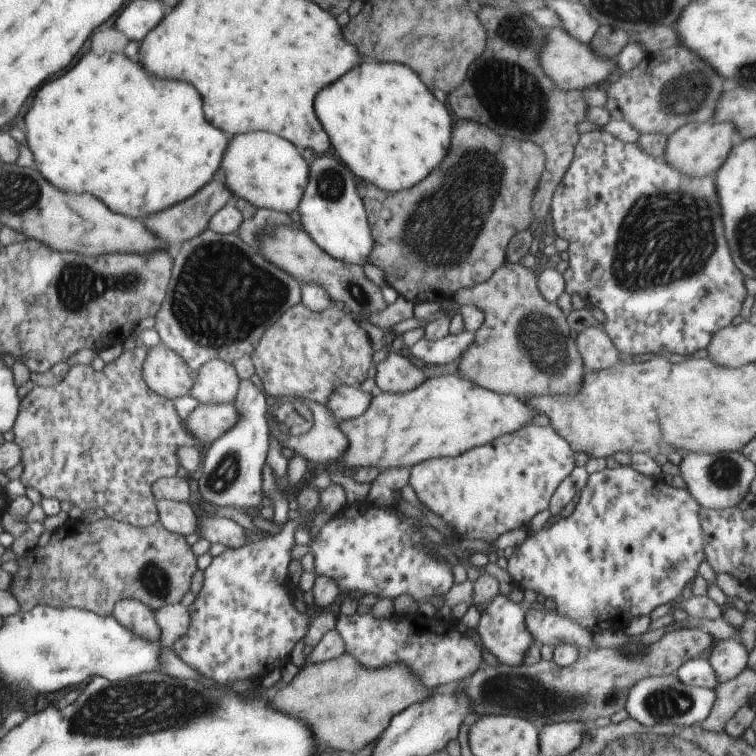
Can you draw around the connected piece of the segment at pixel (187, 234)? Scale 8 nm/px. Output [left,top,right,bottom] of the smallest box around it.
[144,171,233,248]

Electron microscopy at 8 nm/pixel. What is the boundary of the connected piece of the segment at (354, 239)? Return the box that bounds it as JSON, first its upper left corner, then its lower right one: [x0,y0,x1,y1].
[297,155,375,268]

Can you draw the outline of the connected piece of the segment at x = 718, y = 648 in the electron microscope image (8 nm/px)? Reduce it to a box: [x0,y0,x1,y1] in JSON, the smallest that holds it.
[707,639,749,684]

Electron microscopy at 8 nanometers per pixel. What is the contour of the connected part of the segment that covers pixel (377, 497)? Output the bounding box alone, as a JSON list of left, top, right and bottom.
[366,465,410,508]

